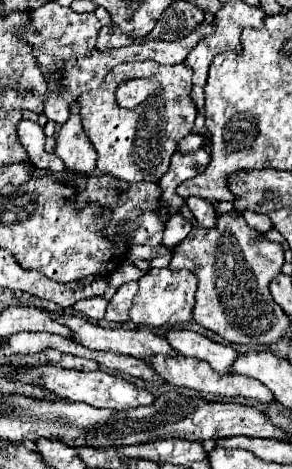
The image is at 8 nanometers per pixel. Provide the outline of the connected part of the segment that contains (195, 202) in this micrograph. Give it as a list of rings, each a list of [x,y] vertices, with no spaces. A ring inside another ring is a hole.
[[[188,197],[186,199],[186,205],[192,211],[192,215],[196,217],[196,221],[200,223],[200,227],[210,229],[210,227],[216,225],[218,213],[216,213],[216,207],[214,207],[212,201],[202,199],[202,197]]]

